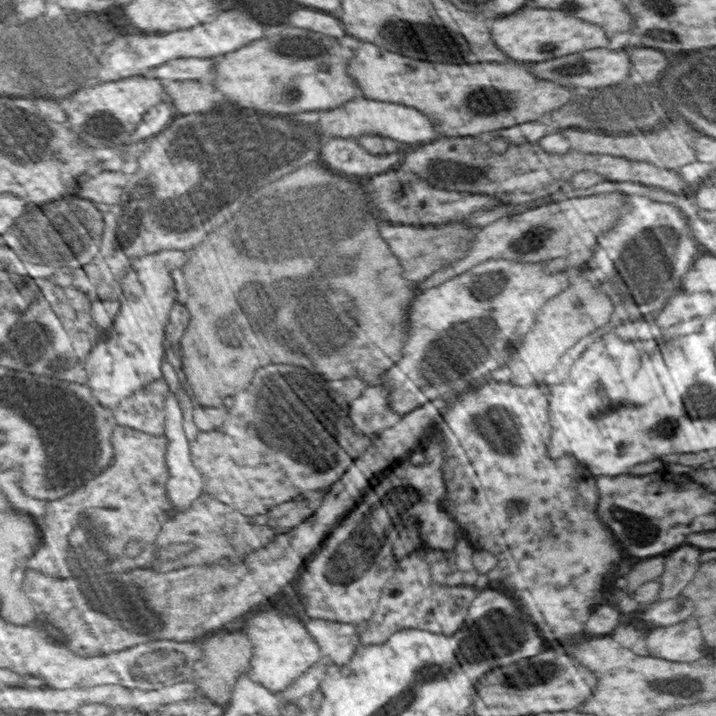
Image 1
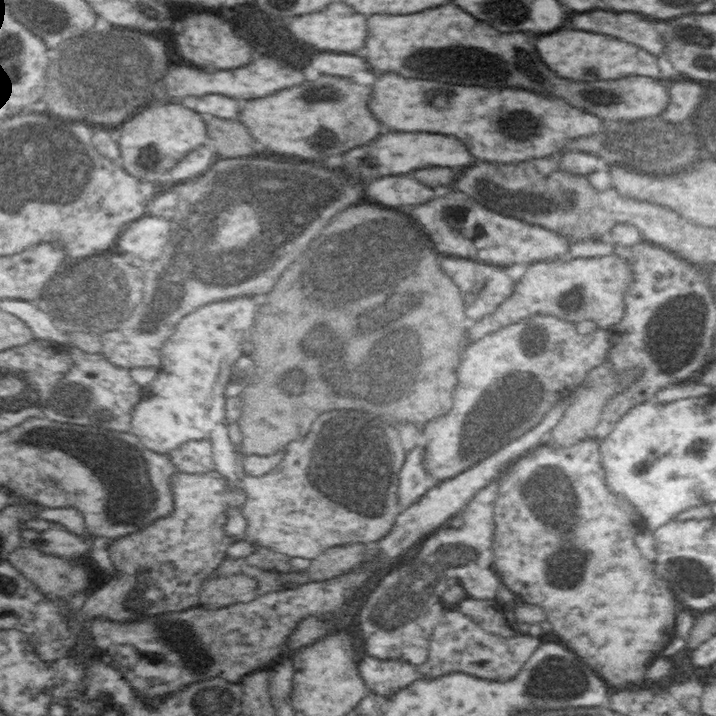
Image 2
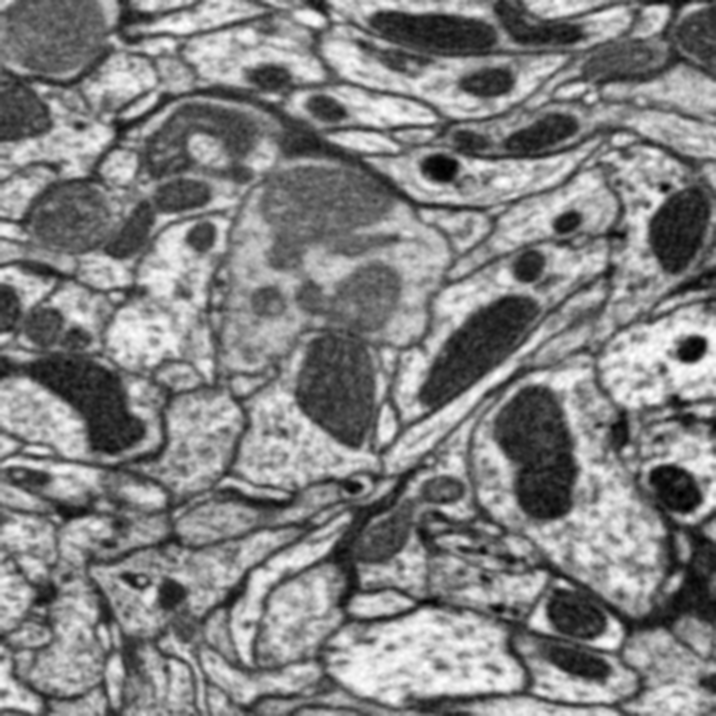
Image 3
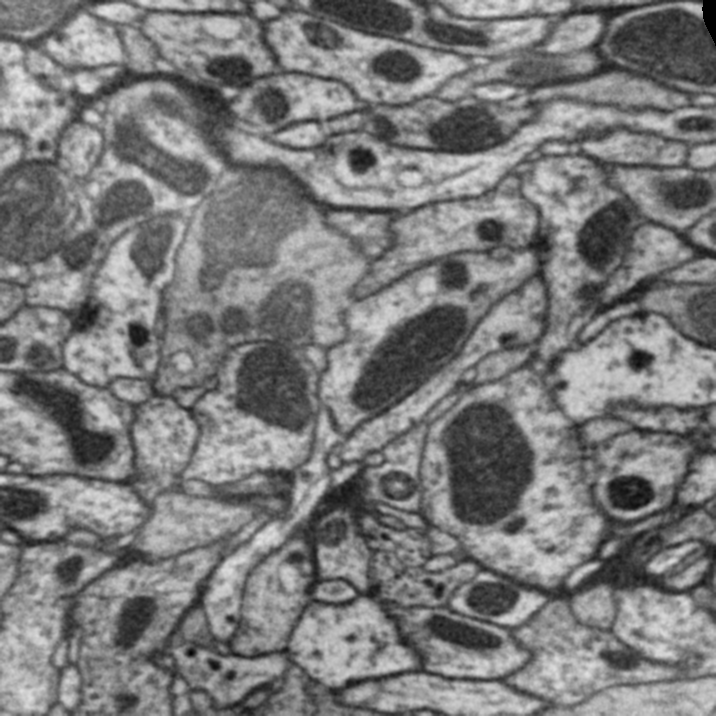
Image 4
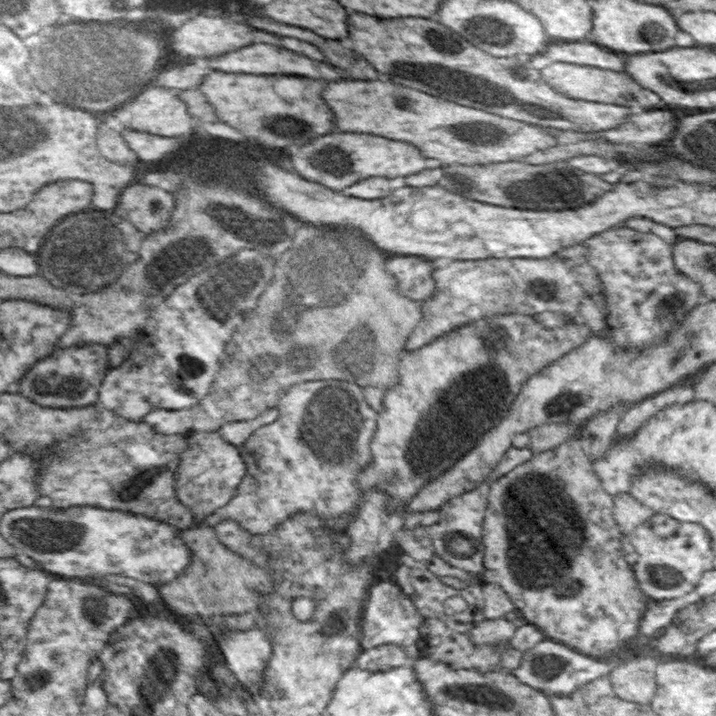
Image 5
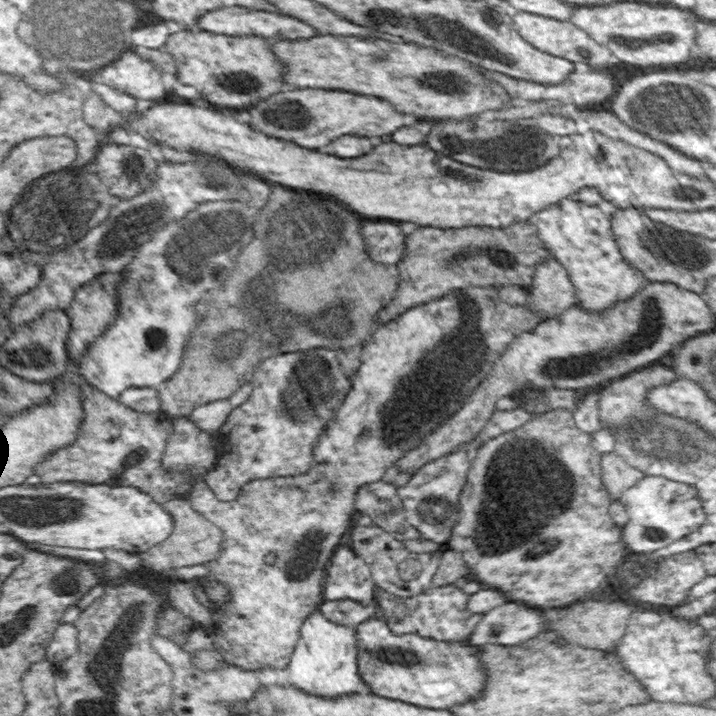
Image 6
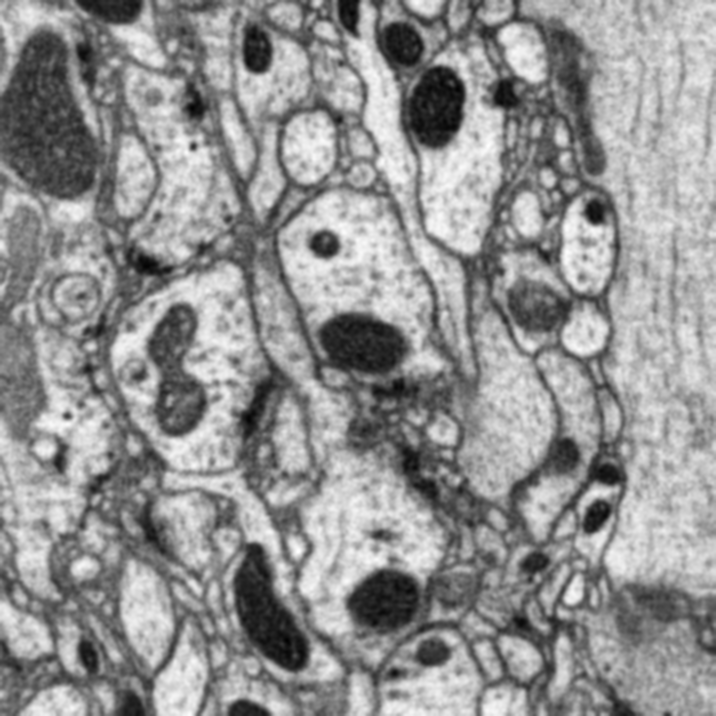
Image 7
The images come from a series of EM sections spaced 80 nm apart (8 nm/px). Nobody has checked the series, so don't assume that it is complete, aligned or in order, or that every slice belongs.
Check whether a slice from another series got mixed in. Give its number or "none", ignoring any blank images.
7

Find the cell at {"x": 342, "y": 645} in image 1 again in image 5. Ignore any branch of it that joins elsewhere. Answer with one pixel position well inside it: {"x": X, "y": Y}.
{"x": 387, "y": 656}

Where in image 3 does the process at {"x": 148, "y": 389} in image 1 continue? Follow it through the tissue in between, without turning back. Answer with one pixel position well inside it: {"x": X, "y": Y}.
{"x": 178, "y": 377}

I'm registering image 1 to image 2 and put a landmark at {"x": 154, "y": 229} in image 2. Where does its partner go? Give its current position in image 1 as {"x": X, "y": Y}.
{"x": 111, "y": 178}

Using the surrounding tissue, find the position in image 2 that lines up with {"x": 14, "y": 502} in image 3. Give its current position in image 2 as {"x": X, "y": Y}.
{"x": 36, "y": 574}

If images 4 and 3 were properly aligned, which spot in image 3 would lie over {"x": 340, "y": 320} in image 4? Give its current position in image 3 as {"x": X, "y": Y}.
{"x": 415, "y": 311}

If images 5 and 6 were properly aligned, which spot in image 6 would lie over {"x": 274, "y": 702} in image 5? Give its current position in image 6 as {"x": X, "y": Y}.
{"x": 244, "y": 640}

